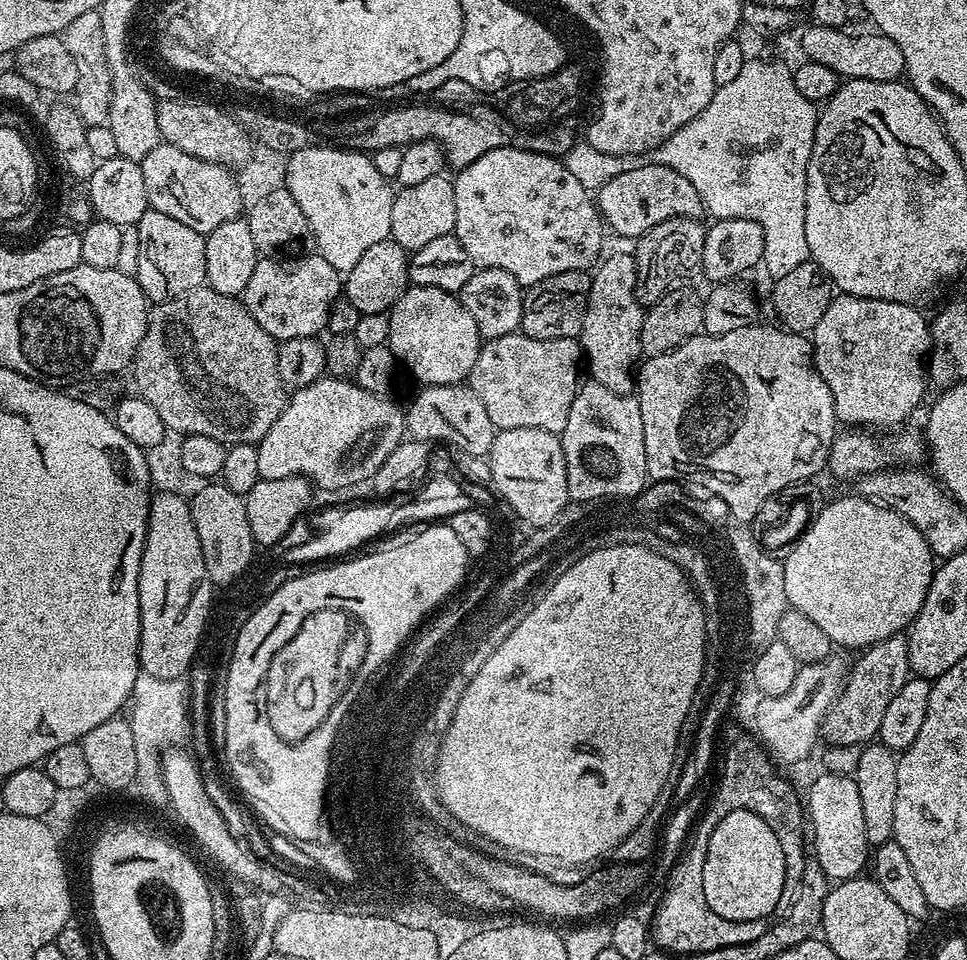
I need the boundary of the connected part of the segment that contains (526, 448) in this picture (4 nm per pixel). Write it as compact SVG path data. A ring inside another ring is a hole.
M533 428L499 429L486 459L491 468L490 482L495 495L499 499L501 496L512 507L513 514L518 519L525 520L533 529L552 524L558 512L570 503L566 486L566 458L562 454L560 437L557 433Z

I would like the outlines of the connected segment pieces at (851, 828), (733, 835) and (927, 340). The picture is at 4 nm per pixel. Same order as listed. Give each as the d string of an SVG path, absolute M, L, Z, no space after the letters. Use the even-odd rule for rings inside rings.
M825 772L806 793L806 816L810 821L810 852L819 866L832 882L855 880L860 872L869 867L870 845L866 838L866 821L862 815L862 801L858 795L858 786L852 776L839 776Z
M738 809L726 814L724 824L720 824L716 836L712 836L712 848L708 850L708 868L704 868L704 888L708 892L708 900L712 900L712 909L724 912L724 916L760 916L760 912L768 912L772 904L779 904L776 896L782 895L784 877L785 859L781 843L770 826L750 810Z
M843 294L833 295L830 306L826 306L822 318L818 321L818 326L814 326L814 330L810 334L810 343L812 345L812 360L816 364L818 374L822 374L822 382L826 382L826 386L830 386L830 394L834 398L836 419L841 425L863 426L868 430L896 430L903 425L900 423L923 402L924 380L926 384L926 357L929 355L932 346L932 330L929 317L924 317L920 311L921 309L914 304L884 301L878 298L858 298L857 296Z

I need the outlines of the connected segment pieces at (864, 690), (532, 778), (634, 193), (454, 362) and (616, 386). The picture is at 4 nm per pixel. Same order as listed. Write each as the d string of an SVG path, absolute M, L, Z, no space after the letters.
M901 634L891 636L882 642L865 648L859 653L860 656L856 660L856 665L851 665L850 671L844 682L844 689L838 694L838 698L830 706L830 710L824 715L824 721L820 727L820 735L827 741L829 745L837 744L838 746L861 746L875 741L880 734L882 726L882 718L886 715L886 710L890 706L890 702L894 698L894 694L898 694L898 690L902 690L904 683L910 679L910 654L908 653L908 637Z
M646 544L610 545L606 548L596 548L593 552L578 558L564 574L550 585L538 605L535 606L534 611L503 639L501 645L490 654L486 662L483 662L478 674L475 674L474 678L470 680L474 687L468 688L466 703L458 704L455 719L452 719L444 737L441 738L437 760L442 763L442 795L445 805L450 808L468 808L466 816L472 818L473 826L479 831L489 832L493 835L493 840L500 840L500 845L509 853L521 852L524 856L549 856L552 860L565 860L568 864L588 864L591 860L606 855L607 852L608 855L615 853L616 847L631 834L634 826L638 826L638 822L642 822L642 818L646 818L646 814L650 814L650 806L654 806L654 802L658 802L665 795L666 791L660 787L660 783L662 774L668 769L670 750L676 745L675 730L678 727L678 721L684 720L684 709L690 708L694 694L701 691L702 685L700 684L705 679L705 675L700 673L700 616L703 613L704 605L683 570L668 558L664 558L648 548Z
M655 162L639 164L625 168L622 174L610 178L610 182L606 182L606 186L595 193L596 207L600 209L600 215L611 231L613 228L620 236L639 238L663 220L701 215L698 190L694 190L694 186L690 186L689 180L682 178L678 170L670 170L670 166Z
M410 286L398 298L398 302L387 313L390 322L388 347L396 355L397 361L412 371L421 385L429 384L463 384L474 370L474 362L482 347L482 337L478 330L478 322L474 322L470 310L462 306L459 295L446 290L438 290L434 286Z
M631 253L606 256L593 273L590 298L586 302L586 322L582 322L578 337L587 375L606 386L606 390L625 394L633 391L634 373L642 356L640 339L645 309L636 296L636 284L636 260Z

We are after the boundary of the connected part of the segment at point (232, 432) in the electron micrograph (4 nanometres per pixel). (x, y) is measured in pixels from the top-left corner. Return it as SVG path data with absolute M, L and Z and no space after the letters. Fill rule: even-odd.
M201 286L182 294L178 298L167 300L165 304L155 305L149 311L146 334L142 334L142 342L138 346L136 357L130 365L130 373L132 372L132 380L136 383L135 391L143 400L150 402L150 406L154 406L154 410L158 410L165 429L169 433L180 432L181 437L206 434L206 438L218 438L218 442L222 442L226 446L234 444L259 445L260 440L266 438L270 426L274 426L274 422L278 422L278 414L282 414L286 403L286 389L278 376L277 347L278 341L270 334L266 334L266 330L262 330L262 326L258 326L258 322L254 322L254 318L248 307L245 306L243 299L218 294L212 288Z

